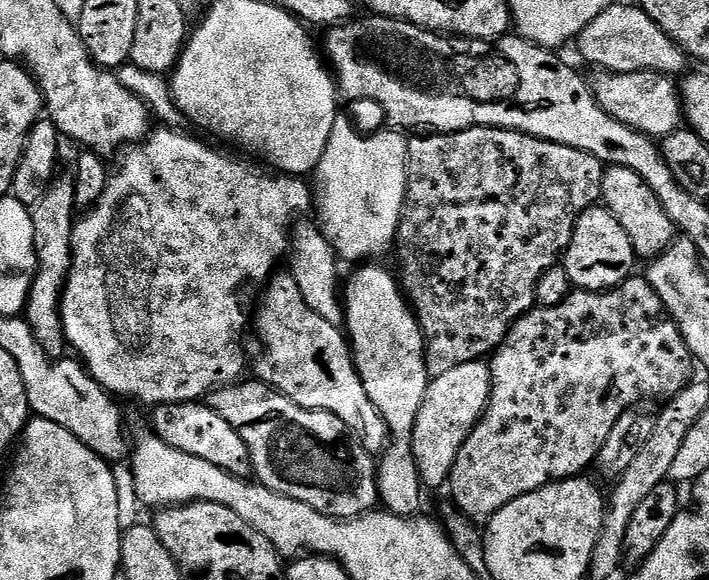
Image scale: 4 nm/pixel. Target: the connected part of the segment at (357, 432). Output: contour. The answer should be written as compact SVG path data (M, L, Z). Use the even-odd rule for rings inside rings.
M273 275L267 281L256 312L254 308L254 332L256 328L265 348L254 360L255 379L298 406L342 418L360 445L374 458L379 457L390 444L388 427L374 402L370 402L370 394L366 394L366 386L362 386L362 378L356 373L347 335L337 325L326 322L326 318L318 318L318 314L306 306L306 298L302 298L302 290L298 290L293 276L280 275Z

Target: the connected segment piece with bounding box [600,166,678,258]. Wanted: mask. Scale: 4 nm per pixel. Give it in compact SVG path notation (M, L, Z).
M605 167L600 194L603 207L609 208L614 218L622 222L622 230L626 230L626 238L630 238L630 246L634 246L637 257L658 257L676 239L678 235L676 223L670 218L670 214L666 214L666 210L662 210L662 202L654 198L654 190L650 190L650 186L646 186L646 182L638 178L634 170Z

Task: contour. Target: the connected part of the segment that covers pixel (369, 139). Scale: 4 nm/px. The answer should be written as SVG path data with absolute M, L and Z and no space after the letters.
M344 114L337 115L334 122L334 130L330 134L330 142L326 146L326 154L322 154L322 162L314 173L314 212L320 215L318 219L318 227L324 233L324 237L330 242L330 246L336 251L337 257L341 261L360 260L356 262L368 262L371 256L380 256L388 247L395 245L398 240L400 231L400 217L404 215L404 199L406 198L406 190L408 189L408 140L405 139L399 131L392 132L376 132L373 136L359 136L356 128L350 121L344 117Z

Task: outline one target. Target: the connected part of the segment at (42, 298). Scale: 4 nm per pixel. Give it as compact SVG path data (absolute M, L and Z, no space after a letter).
M57 175L48 188L48 193L31 205L30 211L34 222L36 277L28 295L26 319L48 355L60 358L66 352L64 327L60 317L60 299L64 293L64 286L68 283L68 271L72 268L72 232L76 229L78 219L75 179L71 175Z

